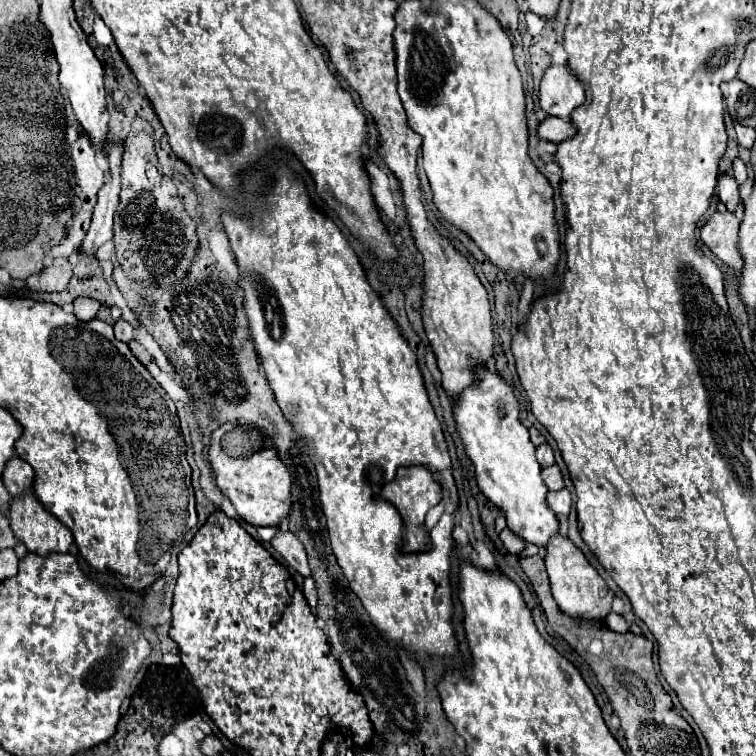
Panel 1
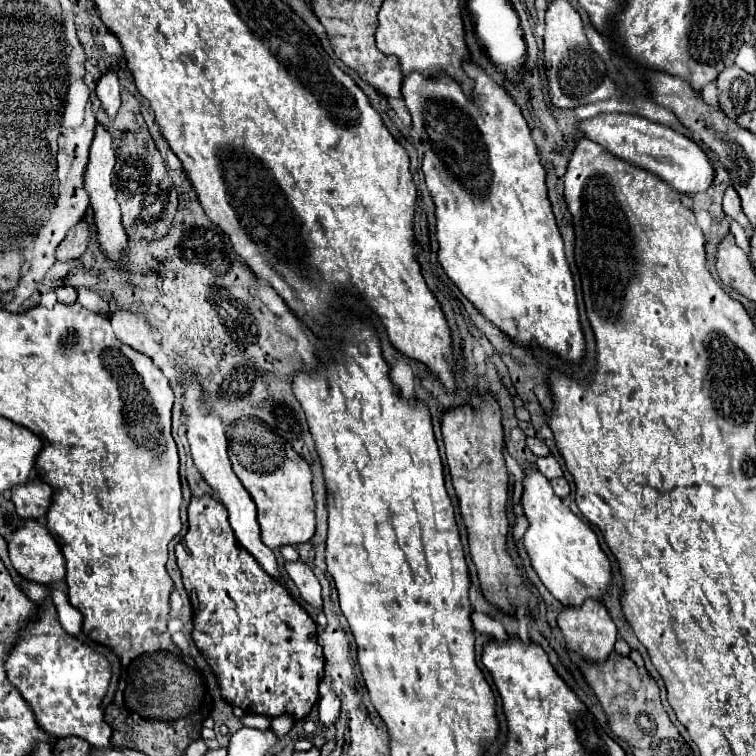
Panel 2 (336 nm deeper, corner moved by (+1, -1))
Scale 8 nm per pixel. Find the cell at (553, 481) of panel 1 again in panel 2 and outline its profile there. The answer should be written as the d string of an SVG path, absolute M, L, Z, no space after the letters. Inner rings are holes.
M545 456L545 458L537 458L537 468L549 478L549 480L553 480L553 478L561 478L563 476L563 470L561 470L561 466L559 466L559 462L553 458L553 456Z

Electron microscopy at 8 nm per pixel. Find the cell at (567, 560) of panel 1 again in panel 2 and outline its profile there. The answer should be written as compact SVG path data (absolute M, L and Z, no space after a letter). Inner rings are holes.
M585 600L581 606L563 606L563 610L557 616L557 624L565 636L565 644L569 650L577 652L579 656L587 660L599 660L603 662L609 652L613 650L613 644L617 640L617 628L615 622L611 620L607 608L603 606L601 600Z

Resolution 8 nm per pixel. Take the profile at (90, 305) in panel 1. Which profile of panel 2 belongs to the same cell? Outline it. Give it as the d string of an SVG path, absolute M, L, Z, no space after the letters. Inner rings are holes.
M71 286L57 288L55 294L57 294L57 300L59 300L59 302L65 302L65 304L75 304L75 300L77 300L77 290L71 288Z

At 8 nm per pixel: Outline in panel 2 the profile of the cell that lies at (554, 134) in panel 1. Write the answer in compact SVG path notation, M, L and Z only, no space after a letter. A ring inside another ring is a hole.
M599 114L589 120L581 120L577 130L591 138L593 142L607 148L617 158L623 158L639 168L645 168L665 182L669 182L675 190L683 194L697 194L711 188L715 180L715 168L709 156L687 136L675 132L663 124L655 124L637 114Z

